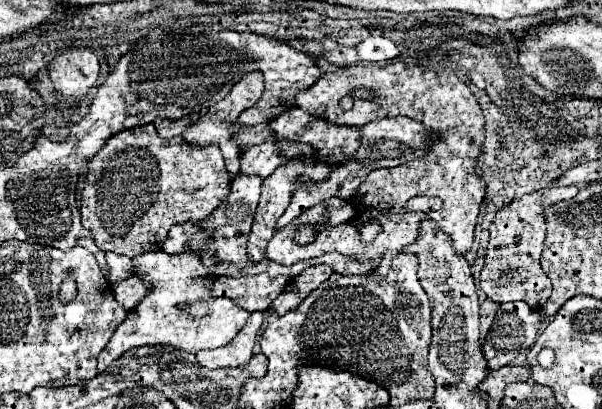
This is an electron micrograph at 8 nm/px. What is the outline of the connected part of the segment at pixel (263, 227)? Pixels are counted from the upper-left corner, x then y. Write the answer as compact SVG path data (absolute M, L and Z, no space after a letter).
M299 162L299 166L283 164L271 176L263 178L261 198L259 198L259 206L257 206L257 214L255 214L255 220L253 220L253 228L251 228L251 234L249 234L249 246L247 246L249 256L253 260L259 262L259 260L265 258L265 246L271 240L271 236L275 234L275 222L277 222L277 218L285 212L285 208L289 204L291 190L295 188L295 180L301 178L307 184L311 184L311 182L317 182L317 180L327 178L327 174L329 174L329 166L325 166L325 164L305 164L305 162Z

